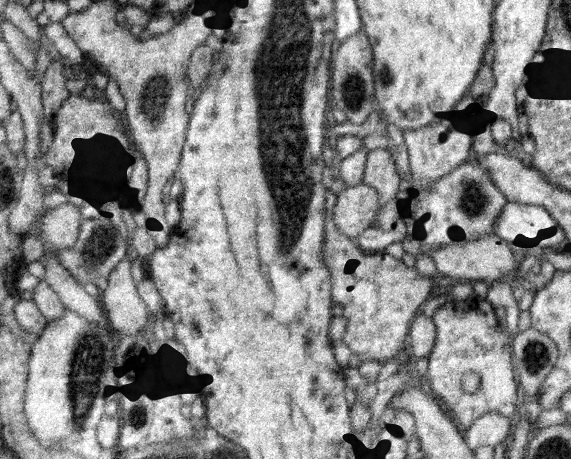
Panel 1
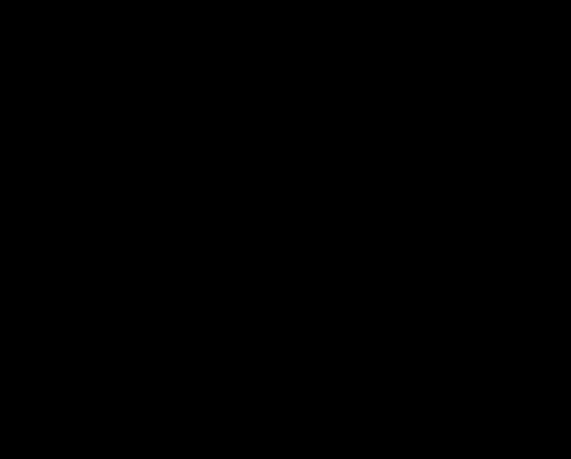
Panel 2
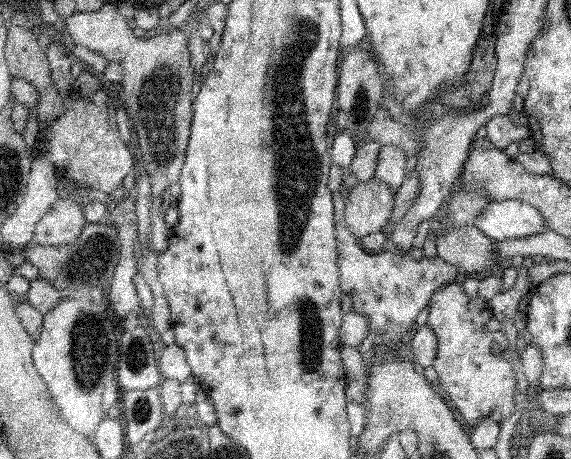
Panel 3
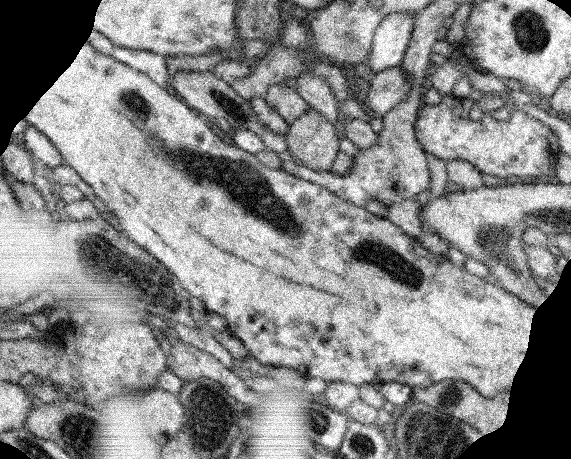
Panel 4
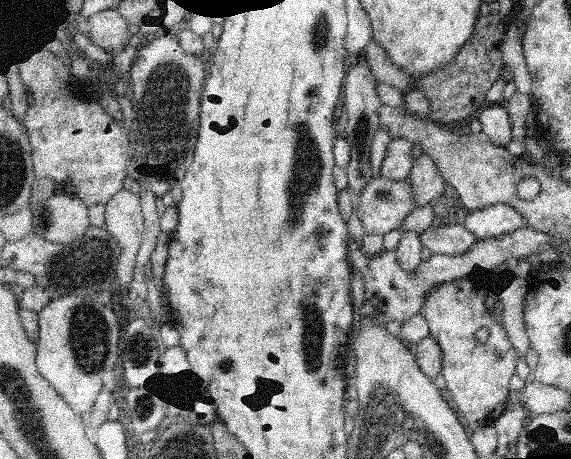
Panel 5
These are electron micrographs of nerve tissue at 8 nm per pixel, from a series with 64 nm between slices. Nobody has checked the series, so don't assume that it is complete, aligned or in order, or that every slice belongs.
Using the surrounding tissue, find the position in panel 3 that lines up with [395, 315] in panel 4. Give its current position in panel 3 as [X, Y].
[270, 368]

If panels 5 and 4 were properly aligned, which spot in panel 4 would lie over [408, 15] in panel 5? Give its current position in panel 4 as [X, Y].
[167, 13]

